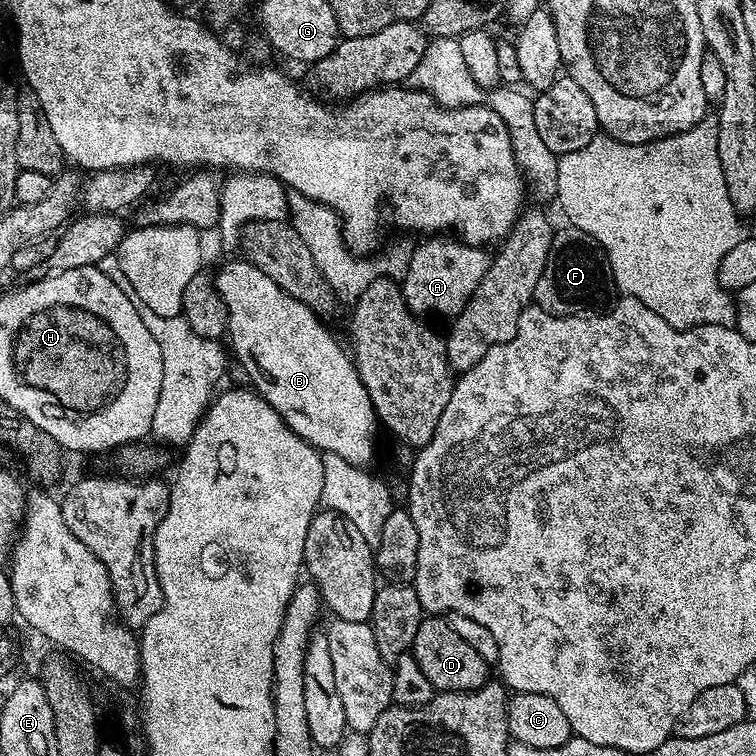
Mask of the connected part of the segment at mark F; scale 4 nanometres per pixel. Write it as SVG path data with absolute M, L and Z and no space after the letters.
M564 226L561 232L559 229L552 237L546 266L538 278L535 303L555 316L579 316L607 305L611 292L614 292L612 272L599 242L581 228Z

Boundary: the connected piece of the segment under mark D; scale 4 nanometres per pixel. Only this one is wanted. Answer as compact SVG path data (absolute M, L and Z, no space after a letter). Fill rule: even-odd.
M425 615L418 626L418 634L414 634L410 655L418 662L418 666L422 666L422 674L430 678L437 693L473 692L489 683L489 664L455 632L454 626L450 626L450 622L443 615Z

